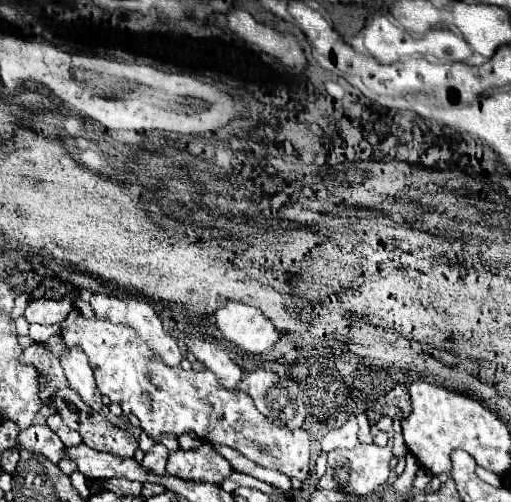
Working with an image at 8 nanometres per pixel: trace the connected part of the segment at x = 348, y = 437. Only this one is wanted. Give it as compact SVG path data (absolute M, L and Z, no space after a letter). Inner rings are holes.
M349 419L345 421L345 425L341 425L339 429L329 431L321 441L319 441L323 451L333 451L333 449L353 449L357 445L357 419Z

